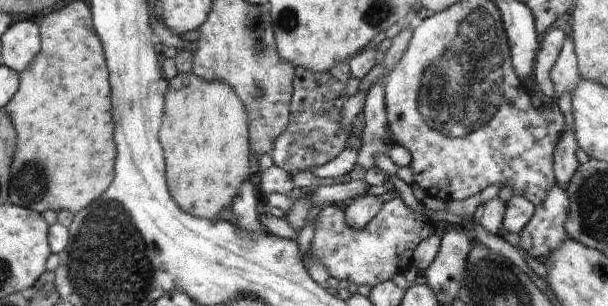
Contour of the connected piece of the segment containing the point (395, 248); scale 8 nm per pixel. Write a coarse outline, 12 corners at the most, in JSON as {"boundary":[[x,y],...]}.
{"boundary":[[397,197],[365,227],[347,204],[318,213],[311,256],[374,286],[404,274],[435,222]]}

